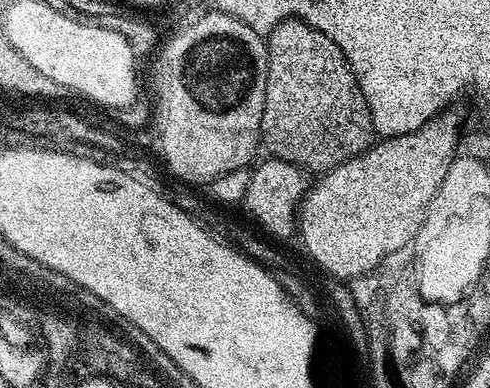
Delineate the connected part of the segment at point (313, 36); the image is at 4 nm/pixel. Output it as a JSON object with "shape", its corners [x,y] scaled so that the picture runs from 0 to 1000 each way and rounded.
{"shape":[[[573,52],[541,95],[547,129],[547,211],[535,296],[531,371],[545,381],[549,399],[563,412],[602,423],[627,446],[663,448],[686,428],[727,407],[765,369],[763,307],[751,263],[727,211],[727,191],[710,149],[653,77],[618,52]]]}

